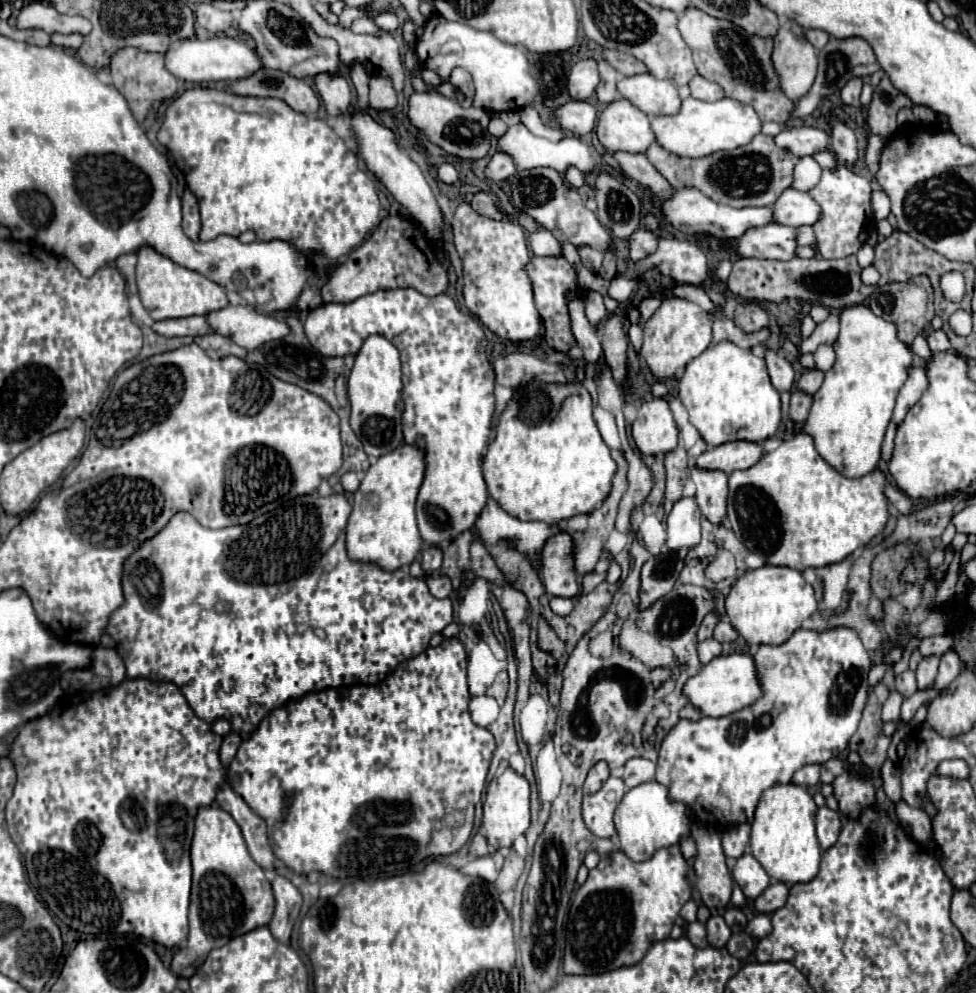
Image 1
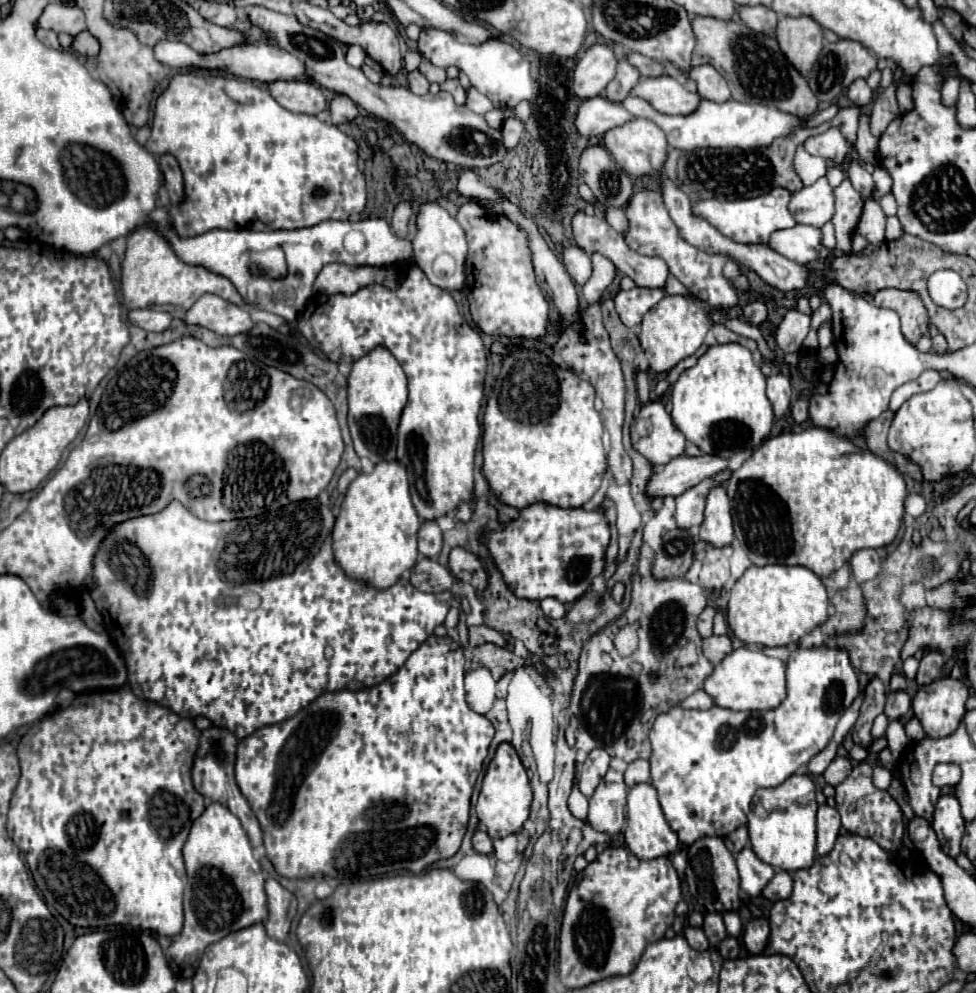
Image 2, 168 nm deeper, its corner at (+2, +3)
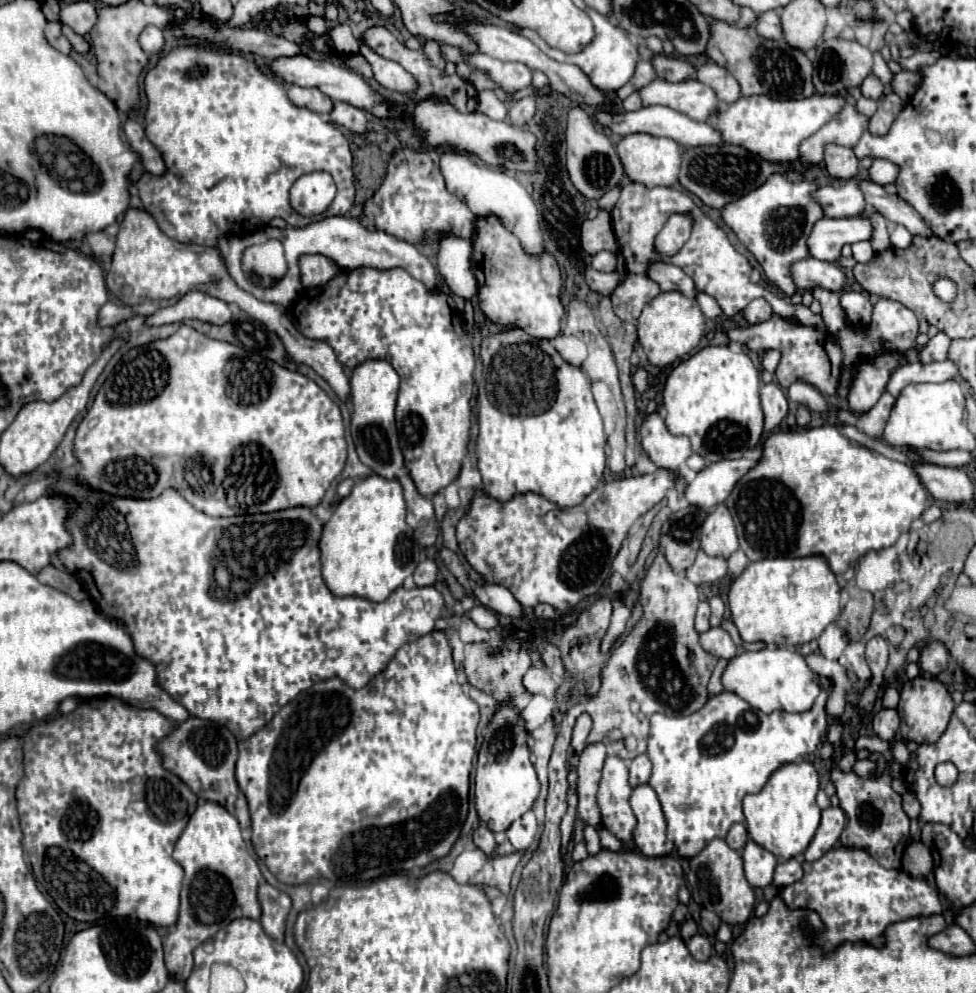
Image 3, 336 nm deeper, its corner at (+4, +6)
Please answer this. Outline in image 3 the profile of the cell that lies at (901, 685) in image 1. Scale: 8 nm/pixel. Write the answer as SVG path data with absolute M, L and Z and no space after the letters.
M881 709L879 713L875 713L873 717L873 731L881 741L891 743L897 735L899 729L899 715L895 709Z

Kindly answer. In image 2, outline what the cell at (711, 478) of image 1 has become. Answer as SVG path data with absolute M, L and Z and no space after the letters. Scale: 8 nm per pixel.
M713 486L707 494L705 518L699 528L699 538L713 546L727 546L733 540L733 520L729 498L723 486Z

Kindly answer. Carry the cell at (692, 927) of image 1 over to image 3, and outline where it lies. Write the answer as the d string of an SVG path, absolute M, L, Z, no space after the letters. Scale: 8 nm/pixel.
M697 933L695 937L691 937L687 941L687 947L691 951L691 955L697 959L697 961L707 961L711 955L713 955L713 943L709 937Z

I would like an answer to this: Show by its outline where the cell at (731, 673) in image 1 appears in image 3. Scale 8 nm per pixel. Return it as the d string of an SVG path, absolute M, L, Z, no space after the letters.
M765 647L761 651L745 651L733 657L721 677L721 683L727 691L737 693L751 707L761 709L763 713L787 711L803 713L809 711L815 699L821 693L817 673L809 669L805 657L791 647Z

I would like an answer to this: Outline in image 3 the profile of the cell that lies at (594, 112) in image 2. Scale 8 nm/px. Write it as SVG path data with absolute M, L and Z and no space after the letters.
M655 105L655 107L643 107L639 111L633 111L633 113L609 113L609 111L597 111L595 119L609 127L613 133L617 135L631 135L631 133L649 133L649 135L655 135L655 137L667 137L667 139L673 139L675 143L679 143L681 147L709 147L709 145L723 145L723 137L719 133L719 129L715 129L711 123L699 123L699 121L693 121L689 119L687 115L683 113L677 113L669 107L661 107L661 105Z

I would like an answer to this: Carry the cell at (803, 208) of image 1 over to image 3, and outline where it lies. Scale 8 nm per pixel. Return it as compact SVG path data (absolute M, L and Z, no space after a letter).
M857 179L843 181L839 189L825 185L817 189L817 195L813 195L817 203L825 207L827 217L857 217L867 209L863 191L859 189Z

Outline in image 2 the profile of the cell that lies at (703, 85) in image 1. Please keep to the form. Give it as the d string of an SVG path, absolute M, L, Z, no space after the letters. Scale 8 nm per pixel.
M697 66L689 72L689 78L697 84L697 92L713 102L727 102L731 98L727 80L713 66Z

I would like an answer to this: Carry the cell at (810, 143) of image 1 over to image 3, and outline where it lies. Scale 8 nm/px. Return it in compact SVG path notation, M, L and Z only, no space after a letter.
M829 145L825 147L825 167L833 179L853 179L859 171L859 159L849 147Z

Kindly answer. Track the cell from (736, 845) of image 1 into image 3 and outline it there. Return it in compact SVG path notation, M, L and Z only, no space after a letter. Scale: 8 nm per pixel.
M735 823L735 825L729 829L725 841L727 841L729 847L733 847L735 851L741 851L741 849L745 847L745 843L747 843L747 829L745 829L745 825L743 825L743 823Z

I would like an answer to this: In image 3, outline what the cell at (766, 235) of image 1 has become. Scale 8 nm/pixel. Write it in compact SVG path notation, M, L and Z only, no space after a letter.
M825 217L817 221L817 227L813 227L813 235L809 237L809 251L815 259L837 263L845 243L851 245L855 241L867 241L871 239L871 235L873 235L873 225L869 217L847 217L847 219L827 219Z

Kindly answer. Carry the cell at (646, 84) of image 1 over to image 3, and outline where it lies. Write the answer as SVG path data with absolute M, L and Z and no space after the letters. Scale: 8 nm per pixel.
M655 79L649 87L643 87L639 95L643 99L643 107L665 105L673 111L685 113L693 121L707 121L721 107L715 91L697 79L687 79L681 83Z

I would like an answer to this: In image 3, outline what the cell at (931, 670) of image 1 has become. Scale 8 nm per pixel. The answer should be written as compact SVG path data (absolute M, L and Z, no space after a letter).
M933 641L933 643L929 643L929 645L921 651L919 667L921 667L925 673L931 673L933 677L937 677L941 671L945 671L947 661L949 661L949 651L947 651L947 647L945 647L941 641Z

